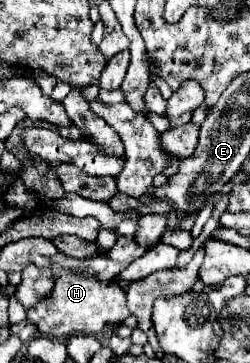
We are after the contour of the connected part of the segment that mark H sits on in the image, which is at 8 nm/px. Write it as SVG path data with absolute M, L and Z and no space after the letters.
M53 266L55 288L49 296L49 302L39 302L31 310L27 310L27 320L31 320L37 330L49 338L73 336L73 334L99 334L109 324L121 324L127 316L125 292L115 282L97 282L89 272L71 272Z

